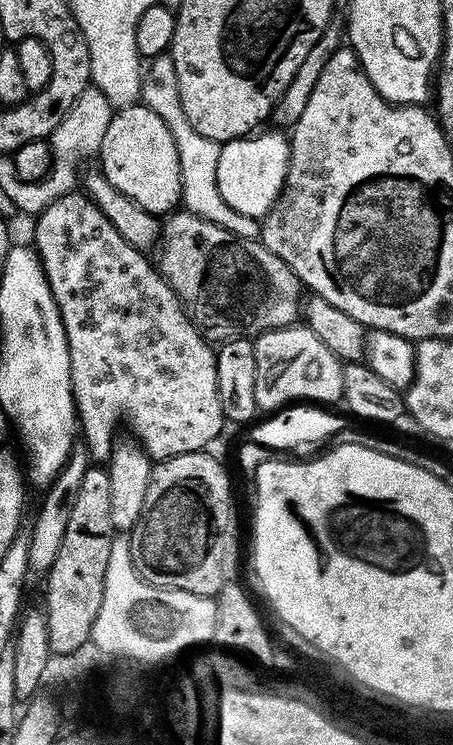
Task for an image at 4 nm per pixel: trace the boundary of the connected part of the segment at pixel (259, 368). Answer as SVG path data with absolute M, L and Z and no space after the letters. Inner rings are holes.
M307 326L272 329L255 337L256 377L254 398L257 409L279 410L293 402L319 402L332 406L344 395L342 362ZM300 327L300 328L298 328ZM268 408L268 409L264 409Z

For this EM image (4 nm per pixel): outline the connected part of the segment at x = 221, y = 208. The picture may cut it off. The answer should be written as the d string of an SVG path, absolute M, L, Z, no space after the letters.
M171 55L153 56L147 61L140 82L140 100L150 110L154 110L154 114L158 114L158 118L170 126L170 134L174 134L174 142L178 146L178 166L182 174L180 198L183 207L195 216L222 226L222 230L230 230L230 234L238 238L260 240L261 221L235 212L222 198L222 194L218 194L218 158L222 146L216 140L202 138L202 134L190 126L182 110L182 98L178 98L178 74L174 74Z

